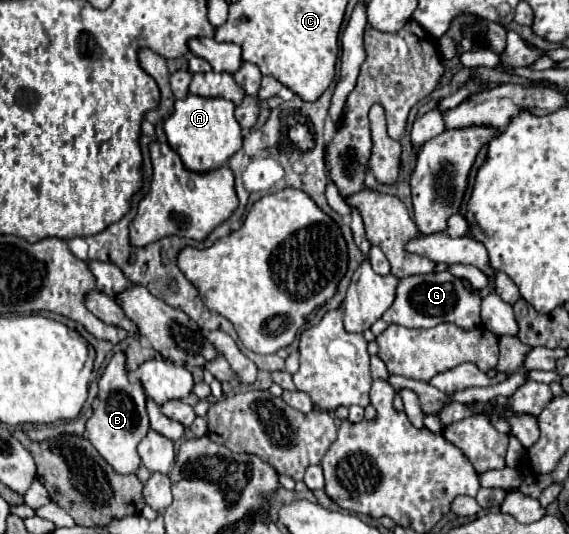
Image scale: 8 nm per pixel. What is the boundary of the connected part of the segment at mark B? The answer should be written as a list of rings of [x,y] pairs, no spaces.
[[[116,353],[108,363],[104,375],[100,377],[100,393],[98,405],[92,417],[86,423],[88,441],[96,447],[96,451],[104,457],[104,461],[120,475],[130,475],[140,469],[140,457],[136,453],[138,443],[150,429],[148,415],[146,415],[146,395],[140,383],[132,383],[124,369],[126,357],[124,353]]]

